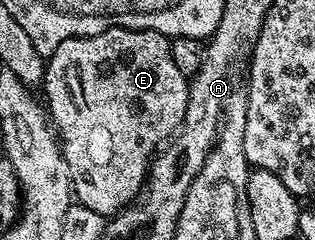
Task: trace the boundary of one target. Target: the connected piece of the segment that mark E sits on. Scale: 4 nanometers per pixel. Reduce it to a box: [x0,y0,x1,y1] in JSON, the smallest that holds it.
[46,28,190,219]

